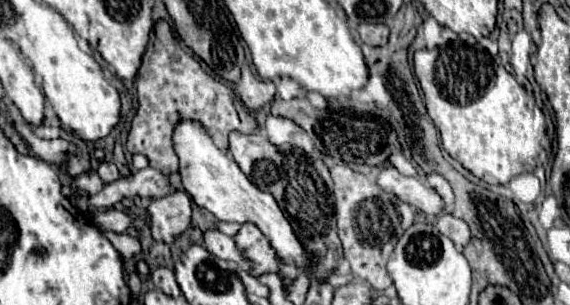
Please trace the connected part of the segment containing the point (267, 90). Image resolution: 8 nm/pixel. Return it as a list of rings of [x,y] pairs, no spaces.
[[[242,66],[242,80],[238,84],[238,96],[242,98],[244,106],[248,110],[260,110],[264,104],[268,104],[276,94],[276,88],[270,80],[260,80],[252,74],[250,66]]]

